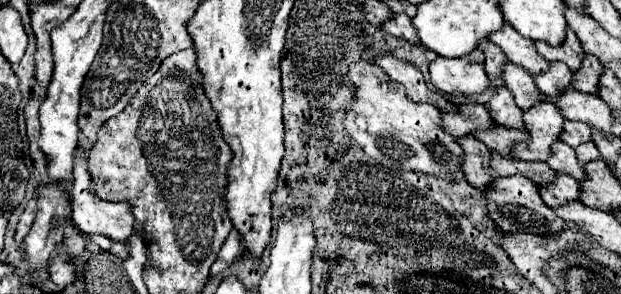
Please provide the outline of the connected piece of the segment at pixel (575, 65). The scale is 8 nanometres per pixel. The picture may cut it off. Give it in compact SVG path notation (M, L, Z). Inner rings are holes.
M570 28L566 30L566 44L562 44L562 48L548 46L546 42L536 42L536 48L538 48L538 54L544 56L546 60L564 62L574 72L582 66L582 60L584 60L584 50L580 46L580 40Z

